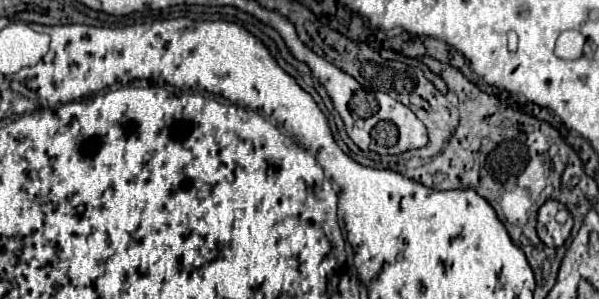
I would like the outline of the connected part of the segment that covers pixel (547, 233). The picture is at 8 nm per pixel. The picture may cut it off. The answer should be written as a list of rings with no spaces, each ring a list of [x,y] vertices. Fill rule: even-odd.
[[[546,201],[538,209],[538,237],[548,247],[560,247],[568,239],[572,229],[572,217],[568,215],[566,221],[560,221],[560,211],[566,211],[566,205],[562,205],[560,201]]]

